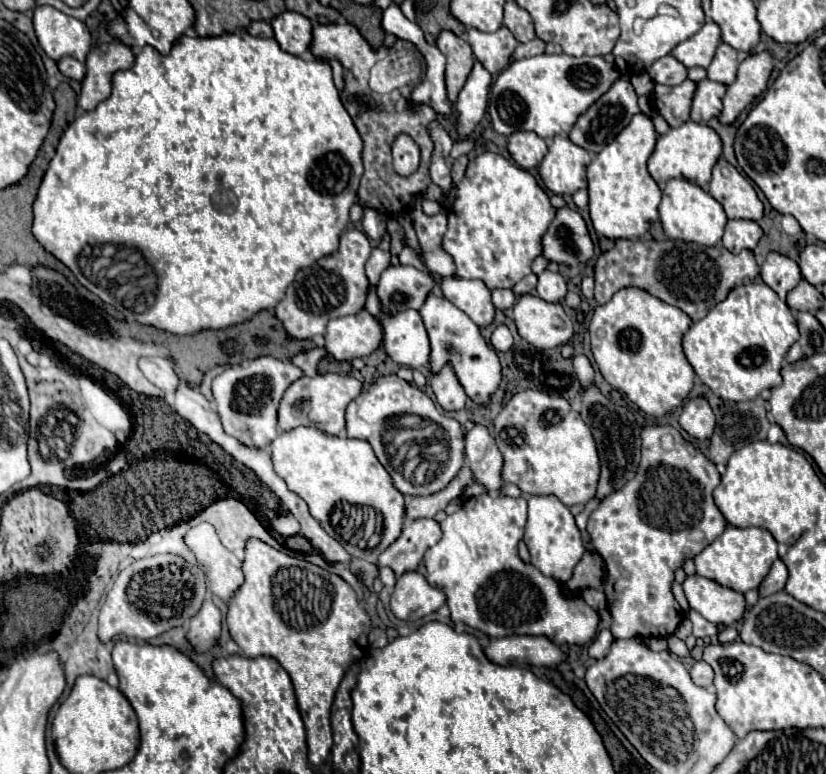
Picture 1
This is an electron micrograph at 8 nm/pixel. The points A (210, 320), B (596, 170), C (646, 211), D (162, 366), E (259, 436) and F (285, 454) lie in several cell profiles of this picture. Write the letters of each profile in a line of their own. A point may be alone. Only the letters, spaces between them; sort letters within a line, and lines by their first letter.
A
B C
D
E
F

